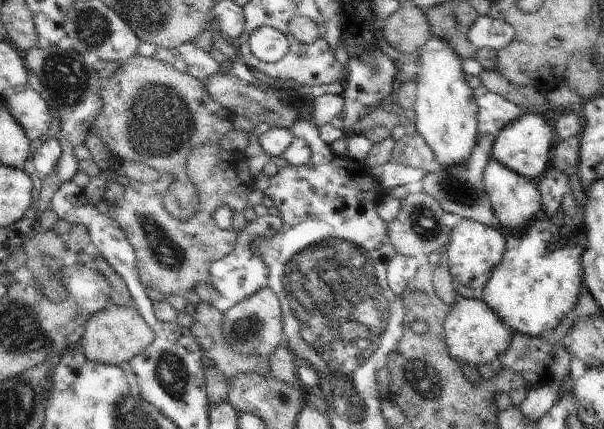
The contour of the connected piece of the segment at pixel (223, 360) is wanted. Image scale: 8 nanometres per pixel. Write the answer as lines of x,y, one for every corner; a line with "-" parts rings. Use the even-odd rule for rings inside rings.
206,301
197,304
196,310
192,314
193,326
191,326
190,332
196,337
196,342
204,351
208,362
211,363
210,366
217,368
228,382
235,379
239,374
256,373
267,376
270,373
268,359
260,355
241,355
233,350
229,342
225,340
225,336
222,333
224,314
224,312
219,312
217,308

